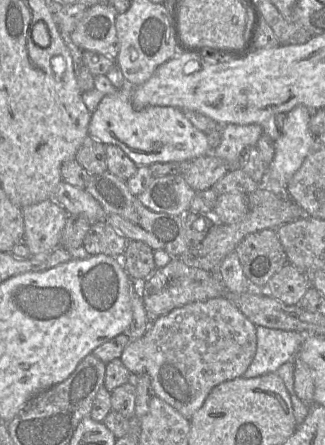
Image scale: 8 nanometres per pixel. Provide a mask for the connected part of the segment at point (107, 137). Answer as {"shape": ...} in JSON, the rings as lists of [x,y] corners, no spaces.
{"shape":[[[126,84],[113,94],[105,95],[97,109],[91,115],[88,135],[105,145],[120,147],[127,156],[139,167],[150,166],[154,163],[193,161],[196,158],[210,153],[207,134],[198,130],[183,114],[179,108],[171,106],[149,106],[136,109],[131,101],[133,88]]]}

